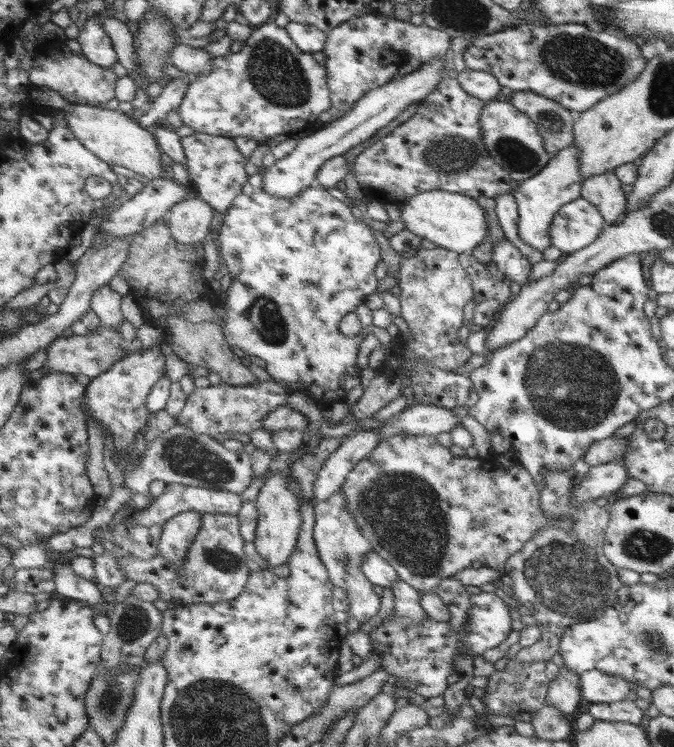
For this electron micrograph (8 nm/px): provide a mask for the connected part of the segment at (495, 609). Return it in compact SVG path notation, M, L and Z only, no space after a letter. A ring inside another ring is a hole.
M487 592L471 596L467 628L469 628L467 644L473 658L481 656L487 648L505 642L513 630L507 604L503 604L495 594Z

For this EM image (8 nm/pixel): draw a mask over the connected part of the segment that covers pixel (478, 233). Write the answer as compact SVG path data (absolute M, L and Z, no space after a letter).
M443 190L421 192L411 200L399 204L399 208L405 228L417 234L427 246L447 248L451 252L461 254L461 252L471 252L475 246L487 240L489 234L485 210L477 204L475 198L465 196L461 192L443 192Z

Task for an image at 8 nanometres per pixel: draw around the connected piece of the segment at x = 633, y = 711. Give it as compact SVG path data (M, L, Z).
M619 700L619 702L607 702L607 704L591 704L587 710L589 716L595 718L595 722L627 722L637 724L643 720L643 710L639 710L633 700Z

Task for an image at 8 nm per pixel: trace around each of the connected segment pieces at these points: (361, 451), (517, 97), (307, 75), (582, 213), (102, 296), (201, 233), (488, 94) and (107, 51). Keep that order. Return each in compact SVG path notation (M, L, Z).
M379 428L367 430L367 432L355 432L351 436L345 436L339 440L339 448L333 450L325 464L319 470L317 480L313 482L313 500L315 504L323 504L329 500L329 496L337 494L341 486L345 484L347 476L355 468L355 464L363 458L367 458L375 446L383 440Z
M513 92L509 96L509 104L517 108L523 116L533 120L537 132L543 138L545 152L553 158L573 140L573 122L575 114L565 110L563 106L547 100L543 96L535 96L533 92Z
M269 20L263 26L253 26L253 34L243 42L243 48L237 54L227 56L211 56L211 70L205 74L197 74L193 84L189 86L187 98L183 100L181 108L177 110L183 124L195 130L197 134L211 134L211 136L227 136L227 138L253 138L257 144L267 144L271 140L291 138L309 122L323 112L331 110L331 92L327 86L327 72L311 54L299 48L287 28L277 26L275 20Z
M577 198L561 206L553 216L549 236L555 248L571 254L593 244L603 228L605 220L601 212L589 200Z
M103 286L95 292L93 312L101 320L103 328L119 330L119 326L125 322L125 316L121 312L121 294L113 292L109 286Z
M203 198L179 202L167 216L173 236L183 244L201 244L215 218L217 210Z
M465 68L463 72L457 74L457 82L461 84L461 88L465 92L469 92L471 96L475 96L483 102L493 102L503 88L493 74L483 72L483 70L467 70Z
M89 20L85 24L85 30L79 32L77 42L81 44L83 54L91 62L95 62L103 68L113 68L119 62L119 54L113 44L113 38L109 36L109 32L105 32L101 22L97 22L97 20Z

